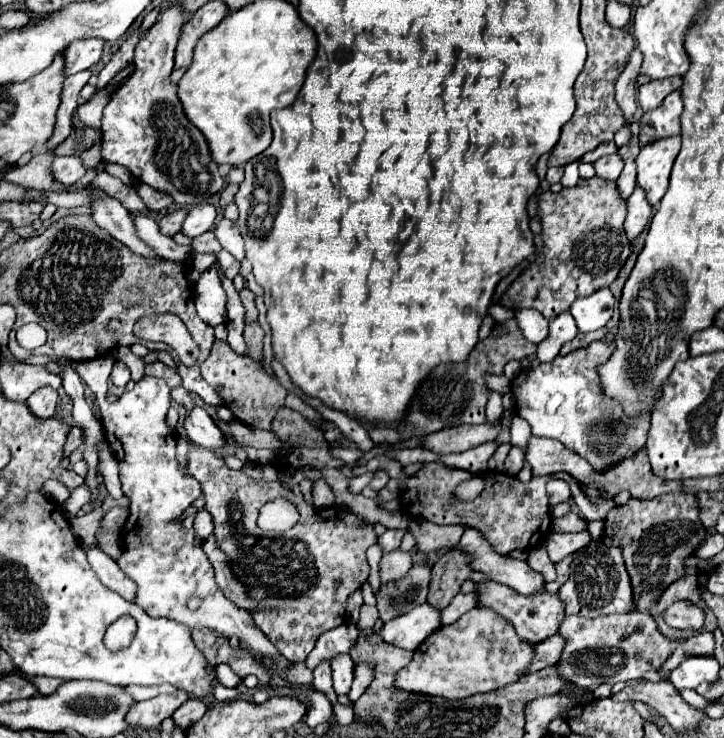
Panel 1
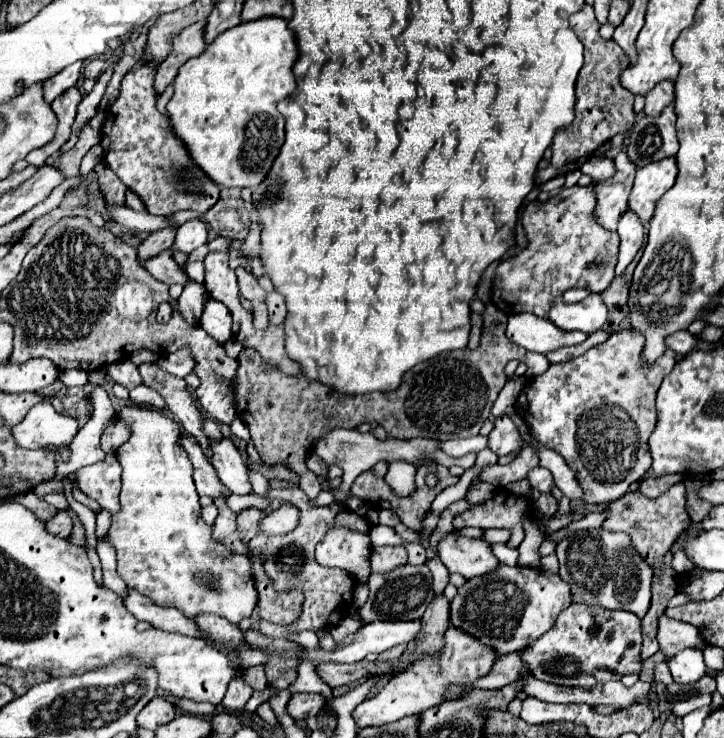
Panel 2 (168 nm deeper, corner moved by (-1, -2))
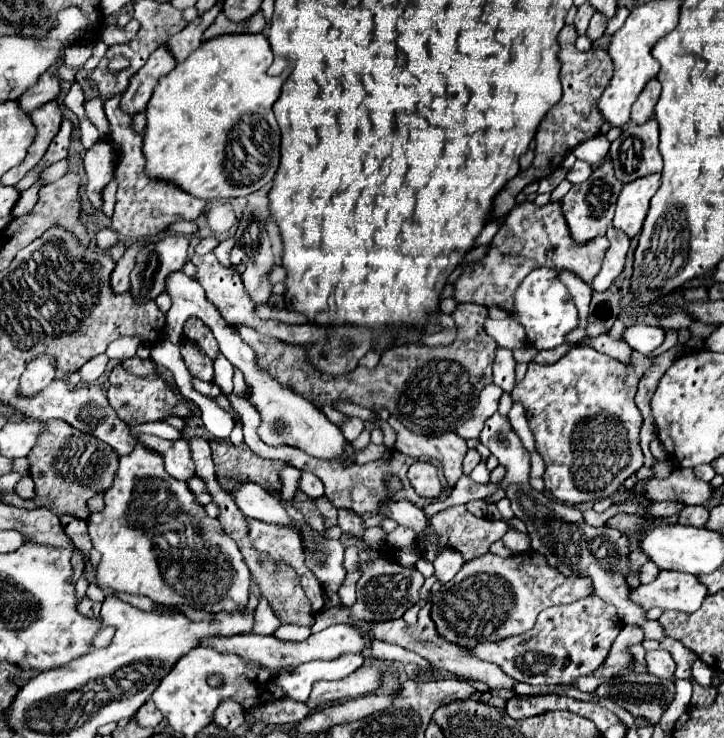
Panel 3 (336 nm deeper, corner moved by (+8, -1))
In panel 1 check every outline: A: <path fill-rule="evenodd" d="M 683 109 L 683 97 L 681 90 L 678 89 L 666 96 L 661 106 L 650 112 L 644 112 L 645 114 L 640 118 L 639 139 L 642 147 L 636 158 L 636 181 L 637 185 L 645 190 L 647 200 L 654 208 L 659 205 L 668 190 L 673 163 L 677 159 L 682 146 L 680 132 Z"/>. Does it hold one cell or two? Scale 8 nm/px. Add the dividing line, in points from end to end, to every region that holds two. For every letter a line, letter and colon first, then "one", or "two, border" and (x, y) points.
A: two, border (679, 135), (674, 134), (661, 137), (657, 140), (649, 141), (642, 146)

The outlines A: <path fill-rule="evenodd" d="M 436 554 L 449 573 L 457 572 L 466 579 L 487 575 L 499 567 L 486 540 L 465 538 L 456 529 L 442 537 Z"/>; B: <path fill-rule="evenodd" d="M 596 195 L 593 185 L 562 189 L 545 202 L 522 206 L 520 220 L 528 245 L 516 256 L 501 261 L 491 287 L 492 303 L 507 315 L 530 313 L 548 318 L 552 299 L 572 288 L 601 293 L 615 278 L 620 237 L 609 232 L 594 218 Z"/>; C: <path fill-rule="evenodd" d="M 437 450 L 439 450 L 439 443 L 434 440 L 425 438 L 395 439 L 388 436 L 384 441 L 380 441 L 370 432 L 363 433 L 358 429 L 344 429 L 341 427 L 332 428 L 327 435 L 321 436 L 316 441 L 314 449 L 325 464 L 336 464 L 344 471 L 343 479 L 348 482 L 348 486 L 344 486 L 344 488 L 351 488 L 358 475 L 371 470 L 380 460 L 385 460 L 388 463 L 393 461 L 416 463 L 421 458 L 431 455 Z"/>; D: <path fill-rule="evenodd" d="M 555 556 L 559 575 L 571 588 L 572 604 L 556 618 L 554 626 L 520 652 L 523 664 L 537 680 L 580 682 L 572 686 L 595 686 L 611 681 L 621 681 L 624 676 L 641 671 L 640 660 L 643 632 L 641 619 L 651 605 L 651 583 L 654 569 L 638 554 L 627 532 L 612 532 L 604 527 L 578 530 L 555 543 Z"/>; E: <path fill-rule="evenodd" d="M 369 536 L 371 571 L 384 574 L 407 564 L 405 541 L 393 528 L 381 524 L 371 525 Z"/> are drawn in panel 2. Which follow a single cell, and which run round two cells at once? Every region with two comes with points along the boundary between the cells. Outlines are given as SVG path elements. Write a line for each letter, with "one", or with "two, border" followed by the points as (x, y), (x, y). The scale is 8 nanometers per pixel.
A: one
B: one
C: one
D: two, border (572, 601), (599, 604), (608, 609), (625, 609), (635, 613), (640, 619)
E: two, border (403, 545), (382, 544), (371, 547)

